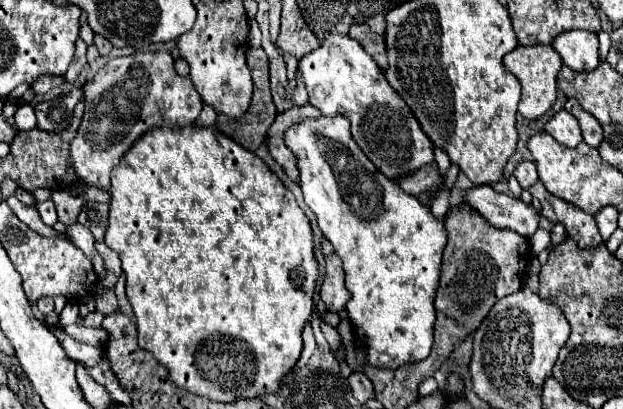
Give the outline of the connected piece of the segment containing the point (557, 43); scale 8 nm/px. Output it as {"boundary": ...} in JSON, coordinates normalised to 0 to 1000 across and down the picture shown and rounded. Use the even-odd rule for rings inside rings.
{"boundary":[[[939,71],[904,76],[884,95],[888,120],[900,134],[904,154],[923,174],[929,169],[955,169],[961,159],[958,134],[958,86]]]}

